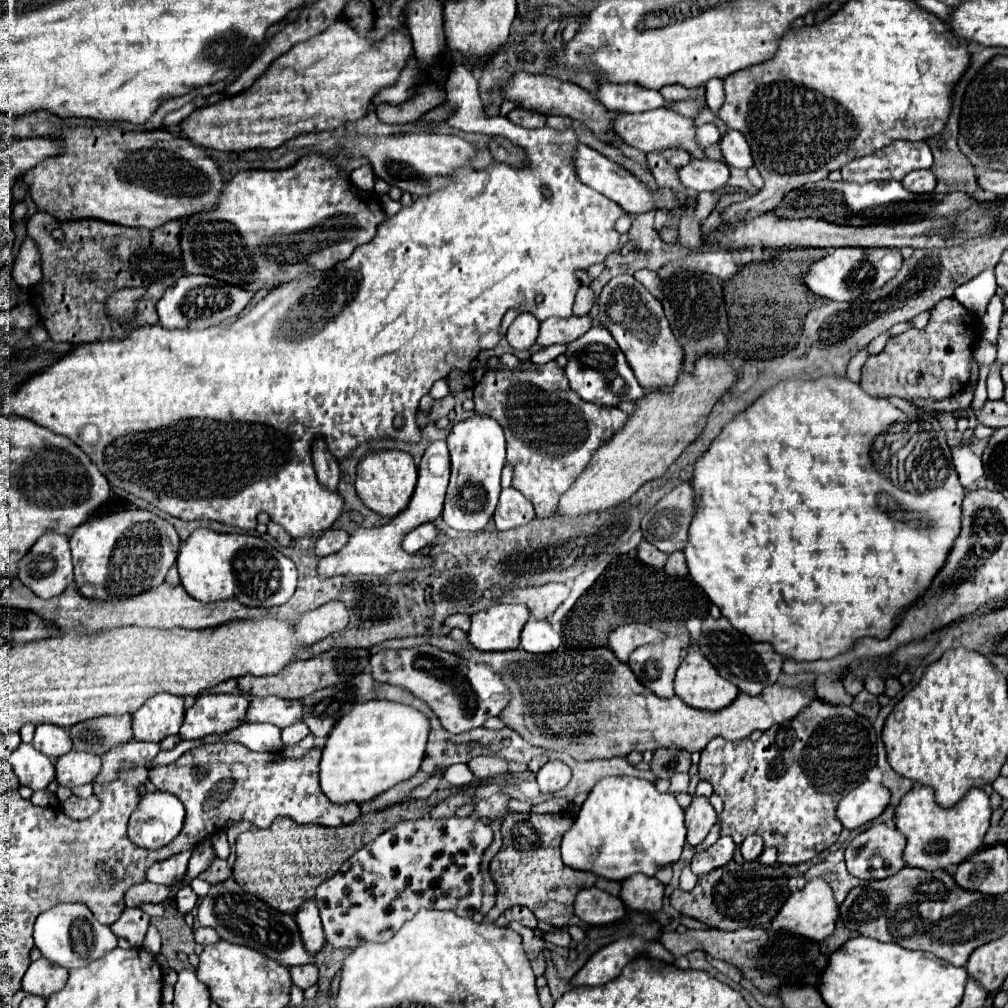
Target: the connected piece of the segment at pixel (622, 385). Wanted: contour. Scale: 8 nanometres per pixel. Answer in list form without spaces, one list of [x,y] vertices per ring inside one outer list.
[[[592,326],[584,336],[568,344],[566,350],[568,364],[564,368],[564,374],[570,382],[570,388],[586,402],[594,402],[600,406],[614,406],[622,400],[634,400],[642,398],[644,390],[638,384],[636,376],[632,374],[622,350],[612,340],[610,332],[600,326]]]

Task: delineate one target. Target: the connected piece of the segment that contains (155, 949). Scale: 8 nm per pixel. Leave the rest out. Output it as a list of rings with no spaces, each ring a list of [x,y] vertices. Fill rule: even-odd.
[[[154,924],[148,926],[148,934],[146,934],[146,940],[142,944],[146,950],[150,950],[154,956],[160,952],[160,934],[158,934],[158,928]]]

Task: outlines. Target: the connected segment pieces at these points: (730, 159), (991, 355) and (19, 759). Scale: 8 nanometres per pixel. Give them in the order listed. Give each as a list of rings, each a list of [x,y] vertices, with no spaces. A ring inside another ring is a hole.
[[[726,130],[726,134],[720,138],[720,150],[724,154],[726,164],[744,170],[752,166],[752,154],[748,142],[738,130]]]
[[[980,340],[978,346],[974,348],[974,358],[978,364],[992,364],[996,360],[996,346],[986,342],[986,340]]]
[[[20,744],[10,758],[10,764],[22,786],[44,790],[54,780],[54,762],[38,752],[32,744]]]

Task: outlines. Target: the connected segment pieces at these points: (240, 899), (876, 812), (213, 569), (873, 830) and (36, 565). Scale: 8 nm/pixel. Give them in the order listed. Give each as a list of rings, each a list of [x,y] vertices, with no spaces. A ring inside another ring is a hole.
[[[232,878],[212,884],[208,896],[202,898],[198,906],[198,920],[202,926],[214,928],[222,940],[260,950],[262,954],[284,966],[314,962],[314,954],[304,950],[304,942],[294,918],[284,912],[272,910],[266,902],[260,902],[256,896],[248,894]]]
[[[864,782],[840,800],[840,804],[836,808],[836,818],[842,822],[844,828],[854,830],[854,828],[878,818],[886,810],[890,798],[892,798],[892,794],[886,786],[874,784],[874,782]]]
[[[198,528],[180,544],[176,564],[180,572],[180,584],[184,586],[184,590],[194,600],[204,604],[230,598],[250,608],[274,608],[288,602],[296,590],[296,566],[284,554],[280,554],[268,540],[252,534],[220,534],[210,528]]]
[[[874,824],[862,834],[858,834],[846,848],[846,866],[848,872],[860,880],[882,880],[892,874],[898,874],[906,862],[902,858],[902,852],[906,848],[906,838],[900,834],[894,826],[886,824]]]
[[[46,530],[42,538],[38,538],[36,544],[18,562],[18,578],[22,580],[24,586],[28,586],[40,598],[58,596],[68,586],[72,586],[74,574],[72,574],[72,556],[70,556],[70,546],[68,546],[68,536],[56,534],[54,530]]]

